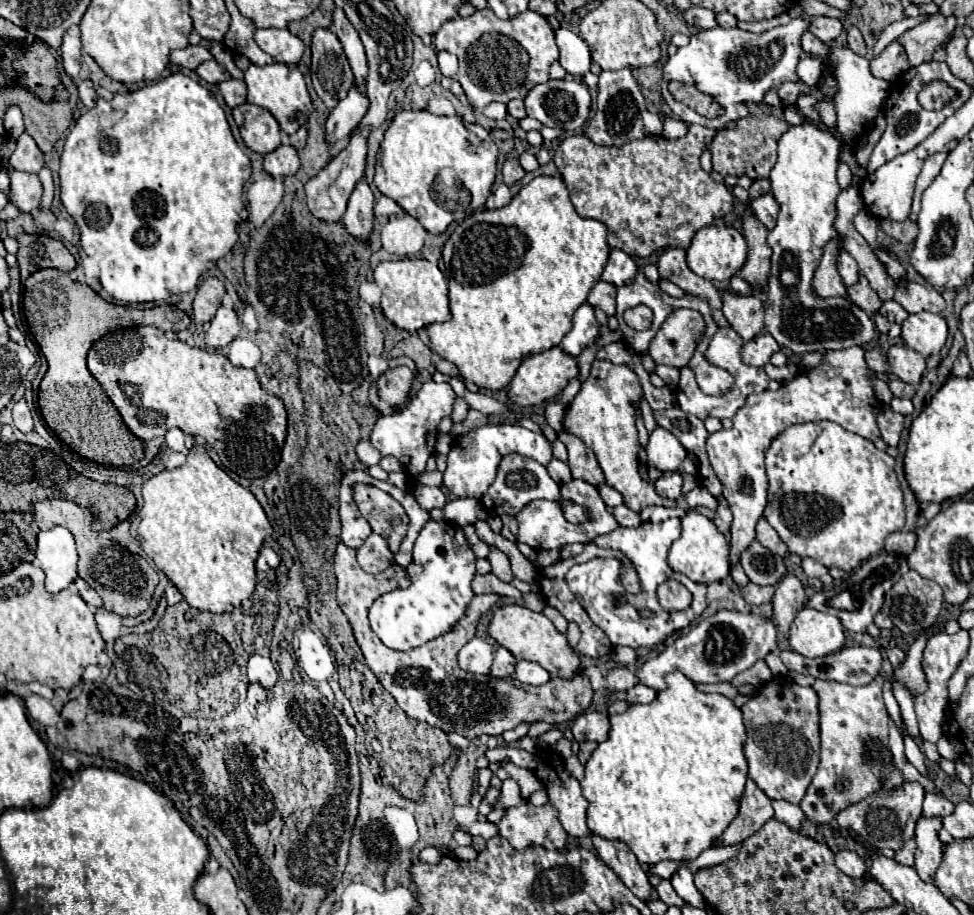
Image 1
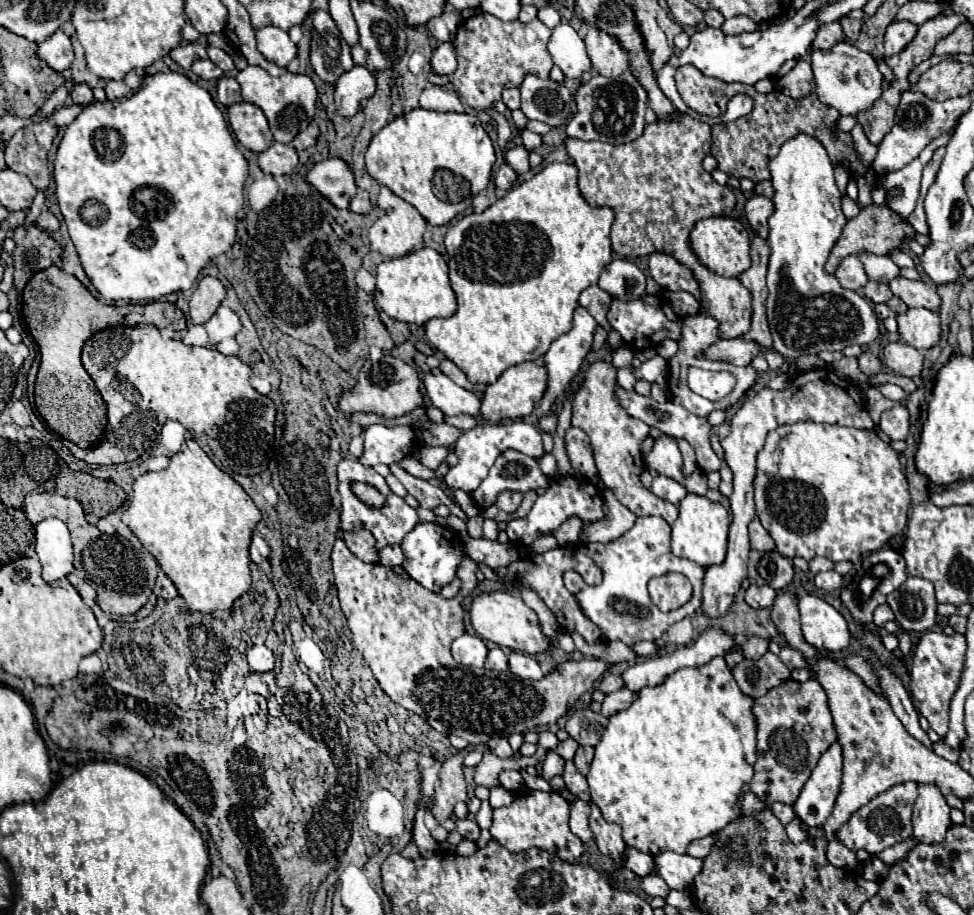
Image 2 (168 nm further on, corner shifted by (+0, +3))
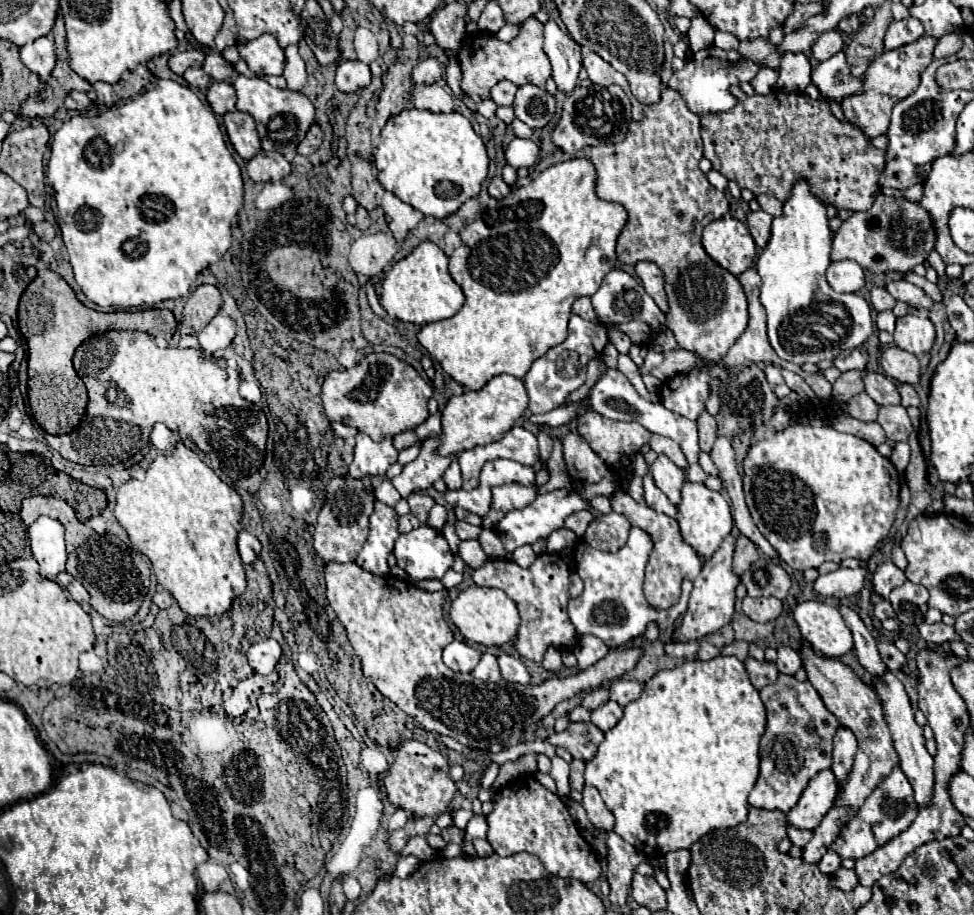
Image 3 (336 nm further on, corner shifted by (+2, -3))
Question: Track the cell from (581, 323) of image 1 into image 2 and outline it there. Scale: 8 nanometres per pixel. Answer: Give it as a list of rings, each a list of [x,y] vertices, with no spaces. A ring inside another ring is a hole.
[[[576,307],[572,329],[570,329],[566,335],[558,337],[558,339],[550,345],[548,353],[544,355],[544,365],[546,365],[546,369],[548,369],[548,389],[546,389],[546,395],[544,395],[542,401],[540,401],[540,409],[544,411],[544,415],[550,413],[554,399],[566,391],[568,383],[570,383],[570,381],[574,379],[574,375],[580,371],[580,365],[582,365],[584,357],[588,355],[588,351],[590,351],[590,347],[592,347],[592,337],[594,337],[596,325],[598,325],[598,323],[594,321],[594,317],[592,317],[588,311],[584,311],[584,307]]]

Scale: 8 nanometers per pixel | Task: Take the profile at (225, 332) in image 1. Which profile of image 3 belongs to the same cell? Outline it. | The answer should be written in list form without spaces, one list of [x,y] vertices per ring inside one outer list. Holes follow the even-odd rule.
[[[218,313],[204,331],[198,333],[198,343],[206,353],[214,353],[232,343],[236,335],[236,325],[226,313]]]

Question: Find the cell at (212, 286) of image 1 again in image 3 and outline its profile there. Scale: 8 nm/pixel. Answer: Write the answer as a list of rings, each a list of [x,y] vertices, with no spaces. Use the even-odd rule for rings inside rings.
[[[200,285],[184,305],[180,333],[196,335],[200,333],[220,311],[222,295],[214,285]]]

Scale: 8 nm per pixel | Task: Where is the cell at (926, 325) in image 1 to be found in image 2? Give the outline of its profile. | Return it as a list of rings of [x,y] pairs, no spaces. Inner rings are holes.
[[[908,309],[898,317],[898,333],[904,343],[916,349],[930,349],[938,345],[942,323],[938,313],[928,309]]]

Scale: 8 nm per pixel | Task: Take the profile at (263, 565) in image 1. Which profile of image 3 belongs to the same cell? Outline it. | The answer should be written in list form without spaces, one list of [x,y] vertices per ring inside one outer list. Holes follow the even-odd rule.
[[[240,531],[238,533],[238,551],[240,551],[240,557],[242,557],[242,563],[254,563],[258,559],[258,553],[260,553],[260,541],[248,533],[248,531]]]

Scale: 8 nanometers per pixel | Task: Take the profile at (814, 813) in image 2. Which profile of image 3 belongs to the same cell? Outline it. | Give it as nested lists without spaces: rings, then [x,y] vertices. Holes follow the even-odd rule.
[[[832,771],[818,773],[814,781],[804,789],[798,805],[788,811],[788,823],[796,829],[816,829],[822,817],[834,805],[838,785]]]

